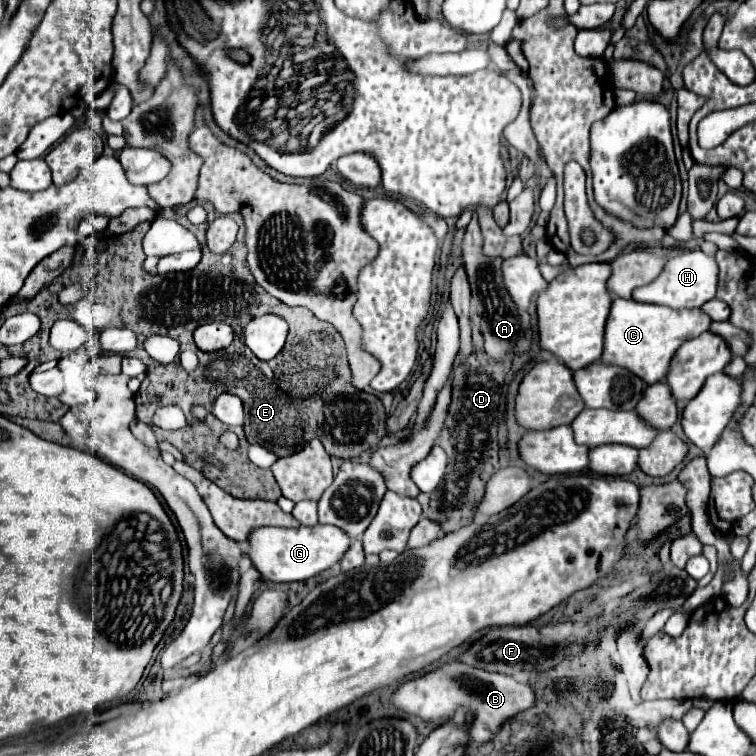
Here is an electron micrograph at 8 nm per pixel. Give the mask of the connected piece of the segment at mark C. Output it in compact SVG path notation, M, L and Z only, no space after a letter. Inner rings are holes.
M617 297L613 301L609 323L605 327L605 357L601 357L603 363L613 363L619 367L625 367L645 379L647 385L663 381L671 361L677 353L677 349L697 335L709 331L709 315L697 309L671 309L663 305L651 305L651 303L639 303L633 299L621 299Z

